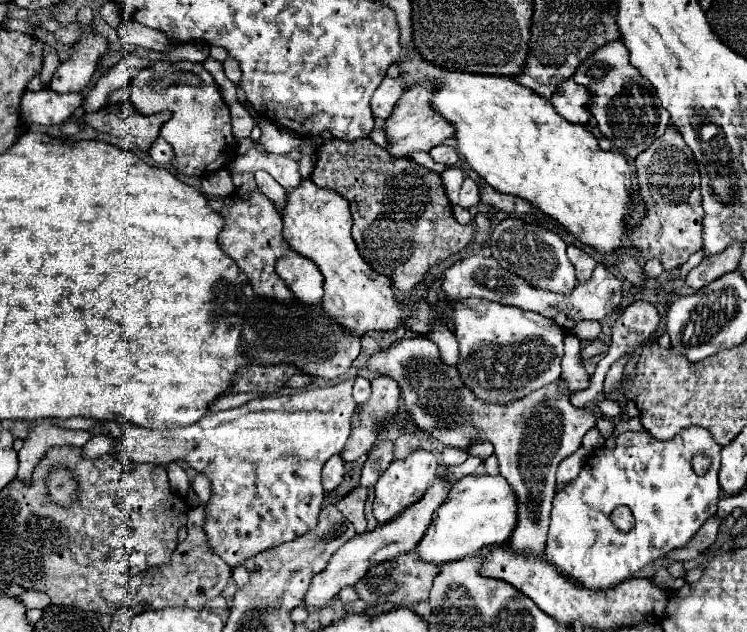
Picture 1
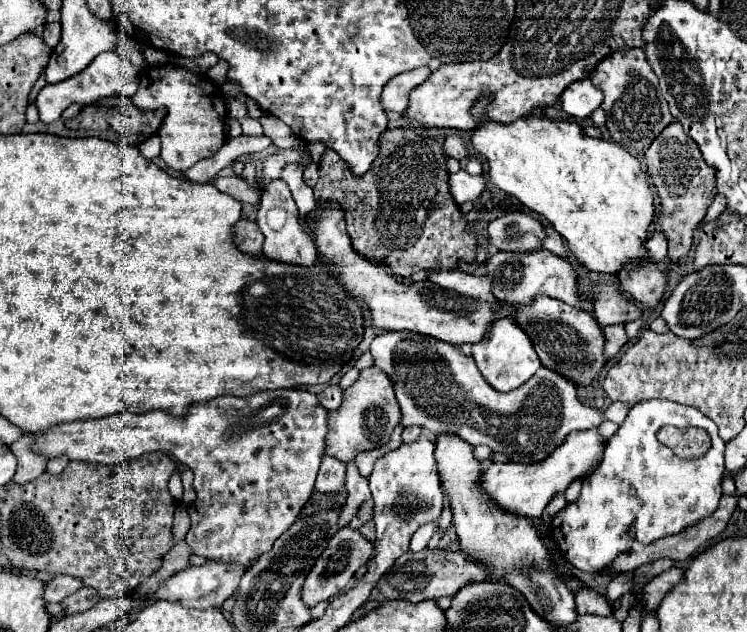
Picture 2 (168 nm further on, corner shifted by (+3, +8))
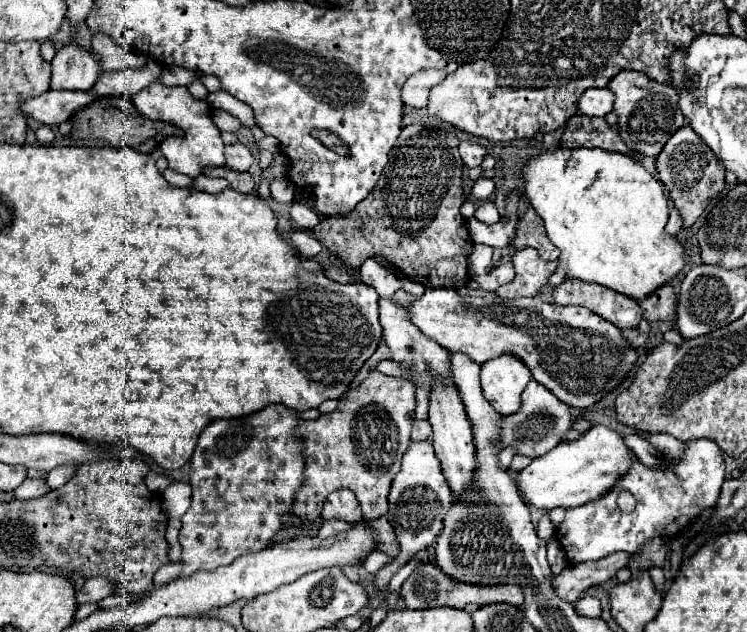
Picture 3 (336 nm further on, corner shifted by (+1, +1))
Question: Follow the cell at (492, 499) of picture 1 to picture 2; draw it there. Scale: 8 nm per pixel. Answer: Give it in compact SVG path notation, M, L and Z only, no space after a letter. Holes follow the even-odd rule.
M593 427L591 431L575 431L575 435L569 435L563 441L563 447L557 447L547 459L533 463L533 465L521 465L521 463L493 463L483 475L481 475L481 487L487 491L491 499L497 501L497 505L509 513L523 515L529 519L541 517L543 509L547 507L547 501L551 501L555 495L565 493L565 489L575 481L591 475L605 451L605 437L599 435L599 429Z

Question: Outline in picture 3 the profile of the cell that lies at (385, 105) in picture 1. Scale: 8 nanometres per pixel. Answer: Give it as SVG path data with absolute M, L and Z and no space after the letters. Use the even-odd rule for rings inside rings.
M421 70L421 72L413 74L401 88L403 104L411 106L411 108L425 108L429 90L435 84L443 82L445 76L447 76L445 70Z

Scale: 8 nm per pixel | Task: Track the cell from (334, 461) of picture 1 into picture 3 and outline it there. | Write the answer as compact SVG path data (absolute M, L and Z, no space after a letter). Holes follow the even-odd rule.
M341 488L341 490L335 490L329 494L325 506L323 506L323 518L329 520L329 518L345 518L349 522L361 522L363 516L361 516L361 504L357 500L357 496L347 490L347 488Z

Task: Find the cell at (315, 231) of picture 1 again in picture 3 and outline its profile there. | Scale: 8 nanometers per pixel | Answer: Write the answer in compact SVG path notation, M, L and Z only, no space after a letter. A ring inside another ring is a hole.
M427 288L419 300L411 302L407 314L427 338L451 354L467 354L477 364L503 352L517 354L537 382L577 408L587 408L615 390L637 362L637 352L623 340L621 330L581 306L547 304L539 298L505 302L495 294L461 296L453 288Z

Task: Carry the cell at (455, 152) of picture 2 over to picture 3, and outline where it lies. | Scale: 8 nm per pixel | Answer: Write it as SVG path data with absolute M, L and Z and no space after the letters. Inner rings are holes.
M459 142L459 154L461 154L461 160L465 162L465 166L475 168L483 162L483 156L487 154L487 150L473 142Z

